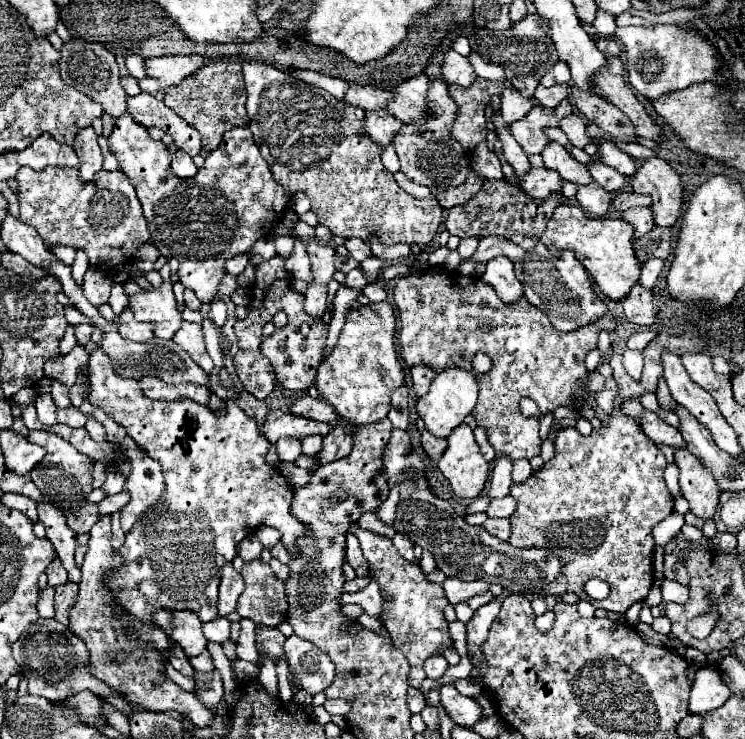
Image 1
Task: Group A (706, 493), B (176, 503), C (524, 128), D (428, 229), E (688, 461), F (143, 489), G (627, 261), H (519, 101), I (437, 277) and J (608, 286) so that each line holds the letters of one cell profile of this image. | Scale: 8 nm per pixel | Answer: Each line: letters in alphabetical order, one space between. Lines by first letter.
A E
B
C
D
F
G J
H
I

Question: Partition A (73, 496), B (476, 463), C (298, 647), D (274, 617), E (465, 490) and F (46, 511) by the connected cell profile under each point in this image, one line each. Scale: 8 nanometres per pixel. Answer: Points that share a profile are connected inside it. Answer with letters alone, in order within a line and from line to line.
A
B E
C
D
F

